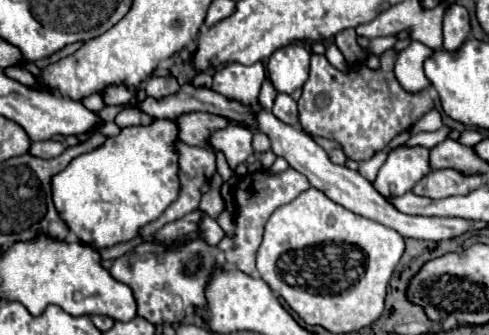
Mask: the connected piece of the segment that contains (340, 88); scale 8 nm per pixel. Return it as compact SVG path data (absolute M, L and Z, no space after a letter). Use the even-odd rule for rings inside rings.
M386 49L380 55L380 69L354 65L346 73L332 67L324 55L312 55L310 77L304 83L302 97L298 99L298 117L302 129L324 139L346 139L344 143L354 143L354 147L344 149L354 149L354 155L362 153L362 159L370 159L398 133L416 125L422 115L434 109L434 101L428 89L410 93L400 87L398 79L392 75L396 55L396 49Z

